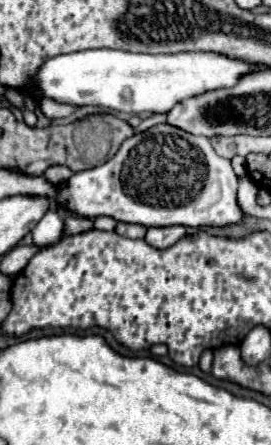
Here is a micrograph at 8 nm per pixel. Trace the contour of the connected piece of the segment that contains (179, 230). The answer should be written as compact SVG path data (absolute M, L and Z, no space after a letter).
M171 225L171 227L149 227L145 241L157 249L167 249L175 241L179 241L185 235L183 225Z

